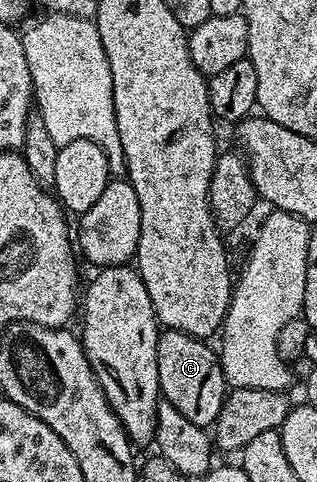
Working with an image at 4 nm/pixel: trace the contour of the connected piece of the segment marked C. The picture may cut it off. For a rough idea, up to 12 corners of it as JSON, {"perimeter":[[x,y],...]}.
{"perimeter":[[179,330],[158,335],[161,397],[213,427],[228,393],[219,355]]}

